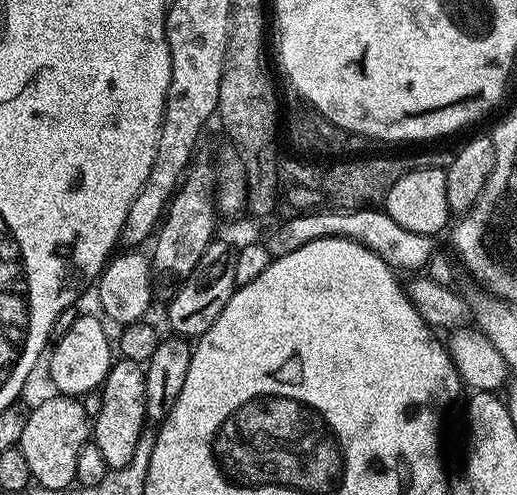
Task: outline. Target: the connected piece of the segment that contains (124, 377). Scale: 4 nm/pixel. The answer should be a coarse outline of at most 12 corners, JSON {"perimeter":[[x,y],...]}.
{"perimeter":[[118,359],[99,388],[91,443],[127,466],[147,427],[145,369]]}

